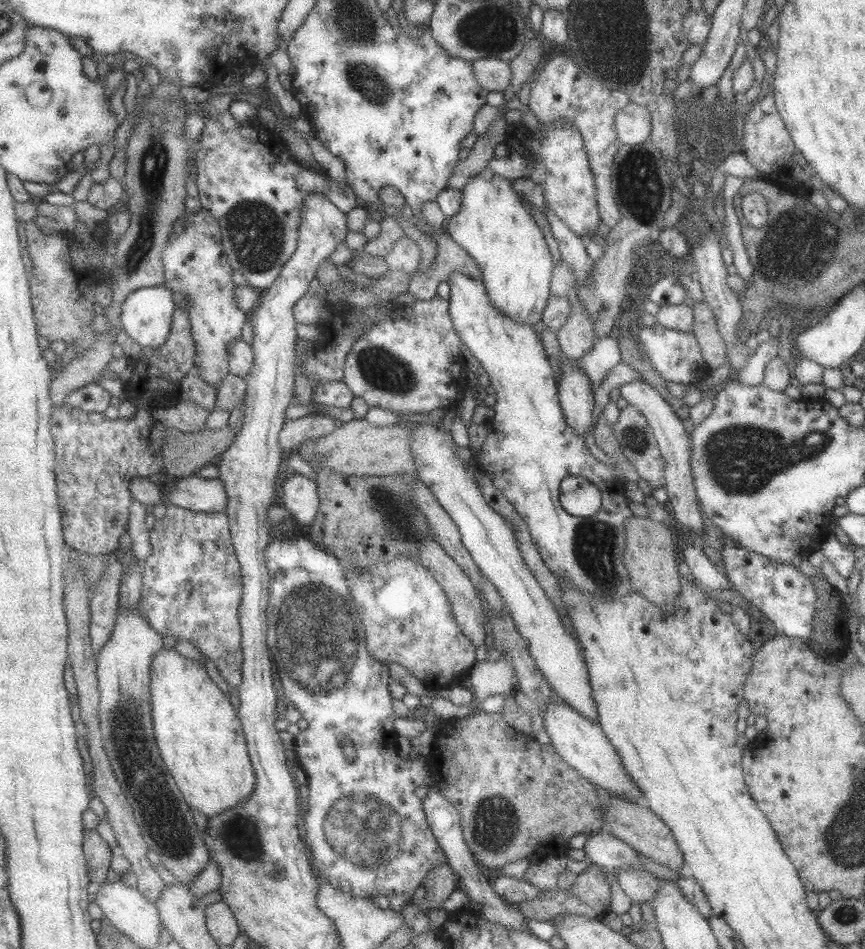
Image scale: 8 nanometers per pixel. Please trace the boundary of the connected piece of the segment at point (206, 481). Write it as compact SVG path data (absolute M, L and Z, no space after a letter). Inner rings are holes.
M191 476L174 483L169 493L169 500L196 512L228 513L230 492L226 482L219 478Z

